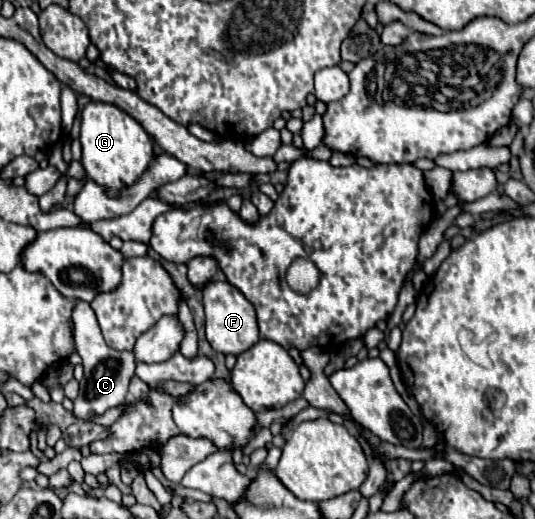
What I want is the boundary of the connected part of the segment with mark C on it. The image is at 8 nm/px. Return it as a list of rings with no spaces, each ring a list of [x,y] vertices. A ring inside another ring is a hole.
[[[76,301],[72,319],[74,319],[76,351],[82,357],[82,365],[84,365],[84,379],[80,381],[80,393],[74,401],[74,415],[78,419],[90,419],[92,415],[104,413],[106,409],[118,407],[126,401],[128,385],[136,369],[136,357],[132,351],[116,351],[106,345],[96,315],[86,301]]]

